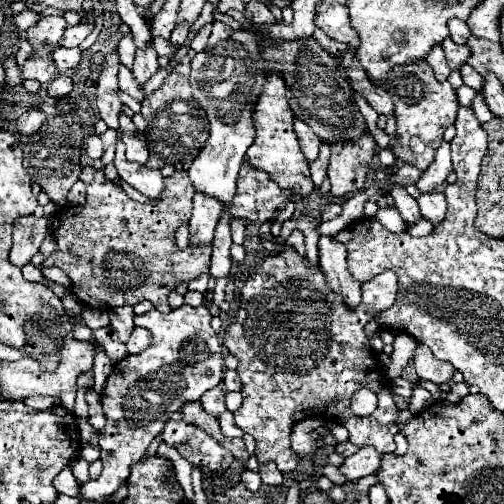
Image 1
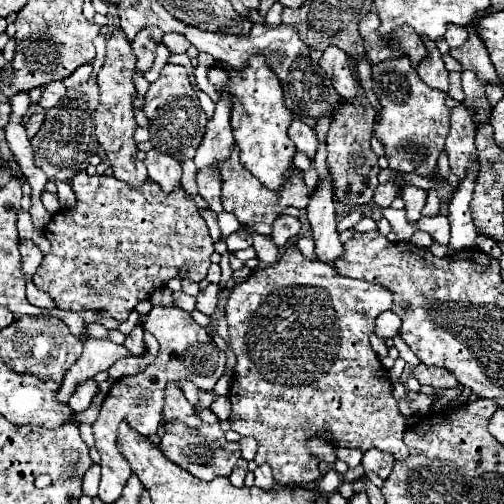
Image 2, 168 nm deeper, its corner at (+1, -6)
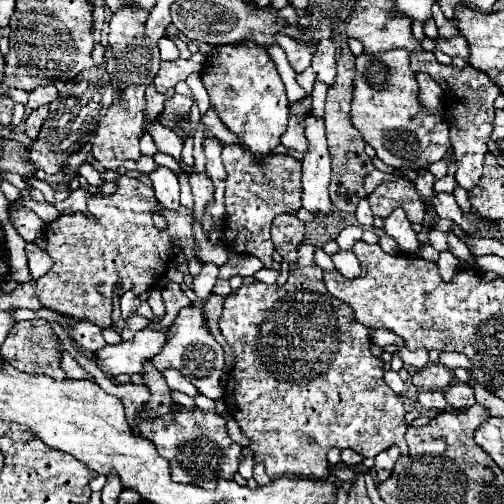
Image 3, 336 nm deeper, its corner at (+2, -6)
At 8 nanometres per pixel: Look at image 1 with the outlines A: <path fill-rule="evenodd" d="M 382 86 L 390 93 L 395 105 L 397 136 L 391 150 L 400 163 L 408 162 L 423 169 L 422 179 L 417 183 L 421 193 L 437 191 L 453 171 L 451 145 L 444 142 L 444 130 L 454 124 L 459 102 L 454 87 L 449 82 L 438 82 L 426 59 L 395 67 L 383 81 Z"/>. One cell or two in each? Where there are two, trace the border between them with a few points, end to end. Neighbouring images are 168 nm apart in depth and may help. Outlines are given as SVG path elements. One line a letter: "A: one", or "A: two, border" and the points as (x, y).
A: two, border (443, 141), (436, 148), (432, 161), (424, 171)

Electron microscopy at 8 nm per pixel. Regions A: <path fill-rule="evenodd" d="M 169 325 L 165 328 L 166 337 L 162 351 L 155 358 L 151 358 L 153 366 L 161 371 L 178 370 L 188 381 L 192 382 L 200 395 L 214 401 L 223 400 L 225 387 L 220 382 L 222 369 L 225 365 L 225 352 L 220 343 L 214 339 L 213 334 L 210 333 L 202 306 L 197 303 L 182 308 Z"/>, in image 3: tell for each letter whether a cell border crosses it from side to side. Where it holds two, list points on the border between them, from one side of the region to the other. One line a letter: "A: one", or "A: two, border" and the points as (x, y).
A: one

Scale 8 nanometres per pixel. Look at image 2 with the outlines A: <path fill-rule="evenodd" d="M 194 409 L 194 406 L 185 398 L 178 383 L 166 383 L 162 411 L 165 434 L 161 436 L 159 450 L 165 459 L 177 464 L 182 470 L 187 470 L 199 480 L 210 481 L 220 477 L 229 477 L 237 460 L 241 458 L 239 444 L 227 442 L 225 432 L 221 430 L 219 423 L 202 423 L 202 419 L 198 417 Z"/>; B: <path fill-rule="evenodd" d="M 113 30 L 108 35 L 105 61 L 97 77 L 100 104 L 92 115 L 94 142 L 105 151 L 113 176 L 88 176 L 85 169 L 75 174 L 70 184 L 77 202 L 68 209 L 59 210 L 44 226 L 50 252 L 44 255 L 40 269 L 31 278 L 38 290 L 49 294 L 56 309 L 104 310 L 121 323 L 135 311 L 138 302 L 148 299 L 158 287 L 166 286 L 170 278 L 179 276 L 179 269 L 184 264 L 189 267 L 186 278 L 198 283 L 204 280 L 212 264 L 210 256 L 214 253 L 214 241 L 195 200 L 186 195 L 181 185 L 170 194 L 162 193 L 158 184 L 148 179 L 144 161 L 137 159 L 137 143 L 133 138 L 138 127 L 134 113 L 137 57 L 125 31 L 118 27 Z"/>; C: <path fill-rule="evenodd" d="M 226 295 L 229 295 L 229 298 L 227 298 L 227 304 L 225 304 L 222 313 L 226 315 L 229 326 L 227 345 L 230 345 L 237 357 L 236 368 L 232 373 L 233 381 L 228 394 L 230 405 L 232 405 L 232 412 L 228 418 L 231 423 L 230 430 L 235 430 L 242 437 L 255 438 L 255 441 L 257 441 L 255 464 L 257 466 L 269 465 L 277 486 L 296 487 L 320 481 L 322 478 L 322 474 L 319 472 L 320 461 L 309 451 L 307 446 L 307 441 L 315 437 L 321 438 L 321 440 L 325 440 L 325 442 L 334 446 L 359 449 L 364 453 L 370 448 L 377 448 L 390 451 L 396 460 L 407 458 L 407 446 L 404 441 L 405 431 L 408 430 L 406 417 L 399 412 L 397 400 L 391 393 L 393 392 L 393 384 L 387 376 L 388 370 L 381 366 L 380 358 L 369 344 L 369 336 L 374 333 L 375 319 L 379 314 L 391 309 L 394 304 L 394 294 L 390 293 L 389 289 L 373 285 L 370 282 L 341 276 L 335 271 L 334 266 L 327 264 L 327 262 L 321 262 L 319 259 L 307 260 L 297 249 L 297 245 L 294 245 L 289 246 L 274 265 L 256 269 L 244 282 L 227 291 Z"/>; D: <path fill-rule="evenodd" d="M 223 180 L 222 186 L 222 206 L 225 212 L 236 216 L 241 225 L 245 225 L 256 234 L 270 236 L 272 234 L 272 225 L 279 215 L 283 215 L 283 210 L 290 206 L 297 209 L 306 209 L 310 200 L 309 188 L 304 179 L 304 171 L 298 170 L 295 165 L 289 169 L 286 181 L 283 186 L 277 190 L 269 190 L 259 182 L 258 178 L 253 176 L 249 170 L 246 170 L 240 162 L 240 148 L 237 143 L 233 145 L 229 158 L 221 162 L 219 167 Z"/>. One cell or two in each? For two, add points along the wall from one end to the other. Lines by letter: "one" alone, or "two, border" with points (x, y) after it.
A: two, border (162, 419), (176, 418), (191, 426), (202, 423)
B: two, border (113, 176), (126, 181), (130, 185), (139, 185), (147, 178)
C: one
D: one

